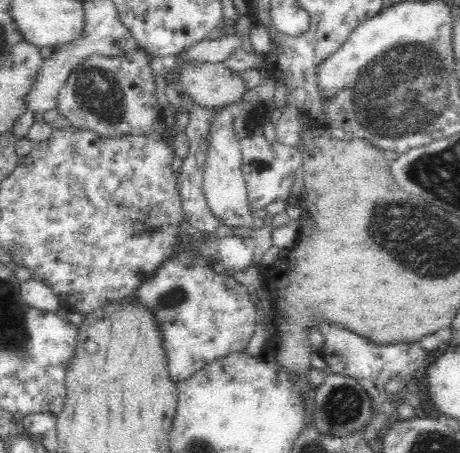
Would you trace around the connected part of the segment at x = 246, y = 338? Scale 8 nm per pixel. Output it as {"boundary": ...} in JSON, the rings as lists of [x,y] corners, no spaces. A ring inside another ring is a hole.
{"boundary":[[[181,250],[178,257],[165,262],[151,279],[144,281],[142,286],[138,287],[137,295],[131,296],[131,301],[133,298],[134,301],[152,307],[162,325],[168,372],[170,379],[175,383],[188,379],[213,359],[246,350],[255,332],[257,308],[247,288],[230,276],[216,273],[212,265],[209,265],[200,254],[191,255]]]}

